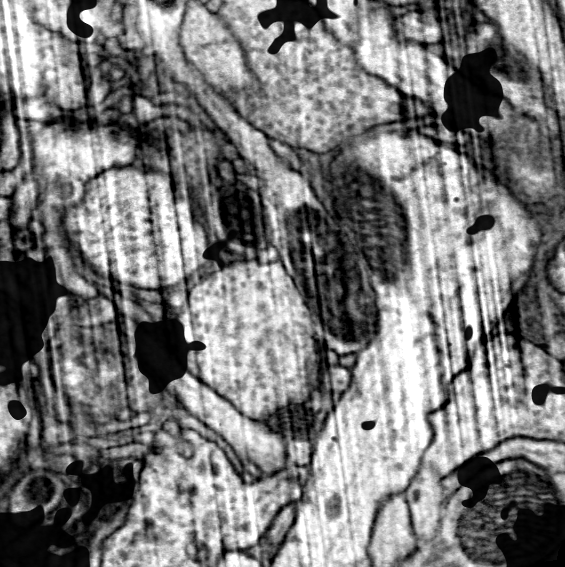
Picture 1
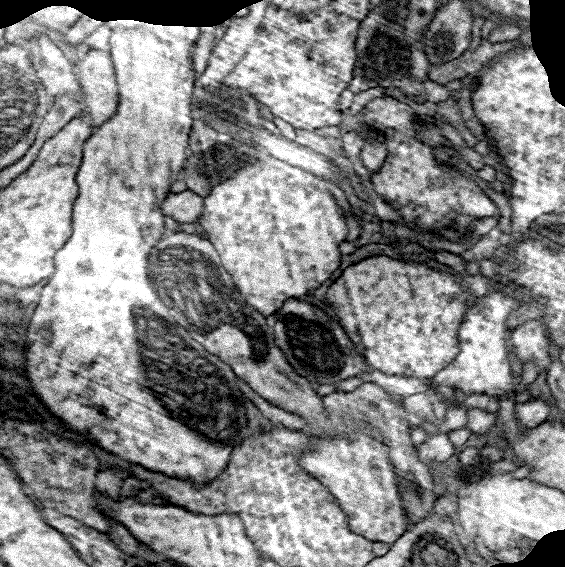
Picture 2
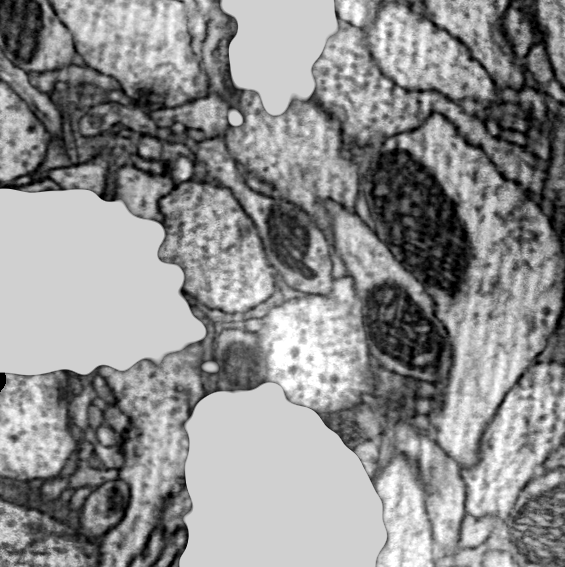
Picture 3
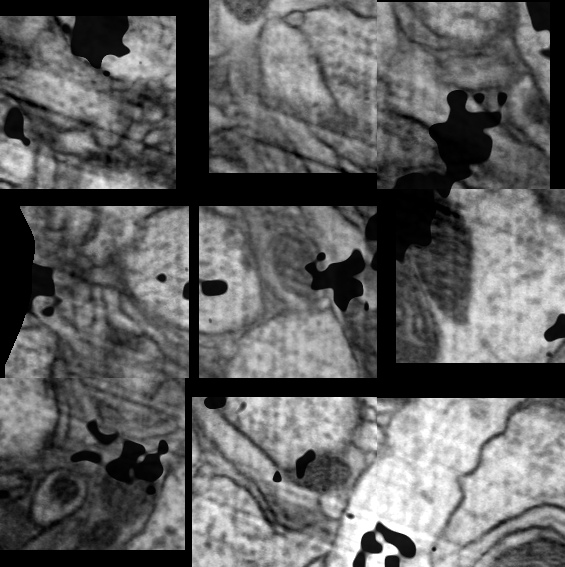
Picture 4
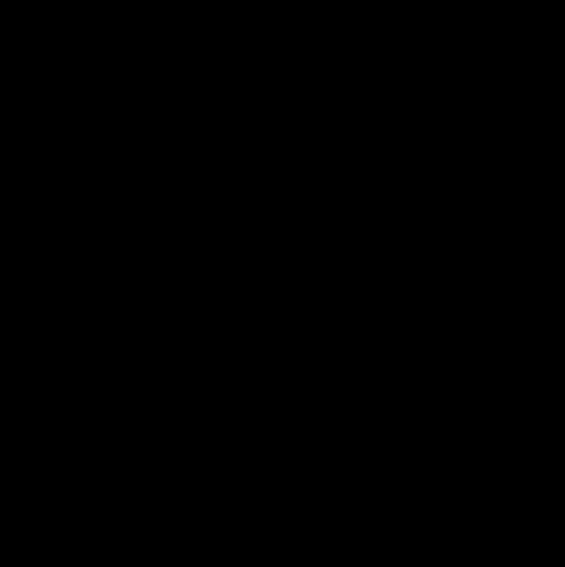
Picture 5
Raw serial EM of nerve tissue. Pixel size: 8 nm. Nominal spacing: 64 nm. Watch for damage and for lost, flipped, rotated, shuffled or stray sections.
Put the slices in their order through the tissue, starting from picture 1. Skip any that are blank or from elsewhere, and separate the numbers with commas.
1, 4, 2, 3

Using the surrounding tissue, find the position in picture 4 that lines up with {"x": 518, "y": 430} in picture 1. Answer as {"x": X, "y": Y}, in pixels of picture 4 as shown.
{"x": 547, "y": 499}

